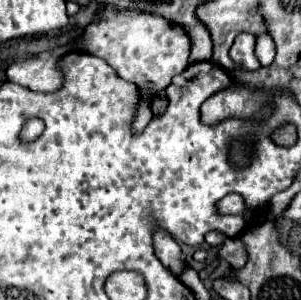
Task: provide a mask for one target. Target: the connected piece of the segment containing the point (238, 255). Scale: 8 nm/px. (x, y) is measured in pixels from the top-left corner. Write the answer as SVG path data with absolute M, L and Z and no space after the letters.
M227 238L221 248L221 258L225 258L231 264L231 272L237 272L247 262L247 250L245 244L239 238Z

